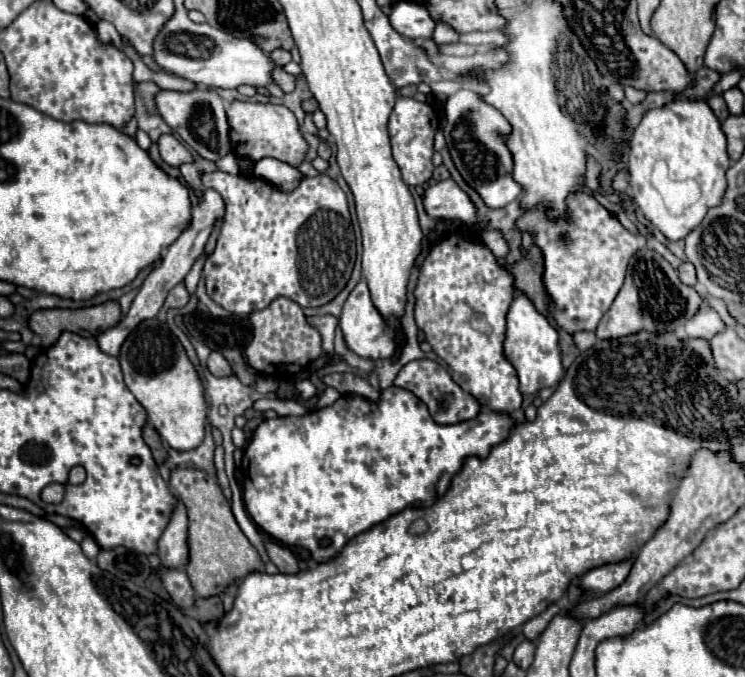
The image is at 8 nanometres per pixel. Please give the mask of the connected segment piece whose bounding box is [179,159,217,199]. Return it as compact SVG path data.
M199 159L195 163L189 163L189 165L181 165L181 175L185 179L185 183L195 191L195 195L201 199L203 197L203 185L201 185L201 173L205 171L217 171L217 165L215 163L209 163L205 159Z

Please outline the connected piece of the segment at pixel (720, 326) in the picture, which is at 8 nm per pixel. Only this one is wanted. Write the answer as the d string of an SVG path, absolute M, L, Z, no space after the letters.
M703 299L703 305L699 311L685 323L685 331L689 337L703 337L711 339L713 335L721 333L725 329L725 323L717 315L717 311Z

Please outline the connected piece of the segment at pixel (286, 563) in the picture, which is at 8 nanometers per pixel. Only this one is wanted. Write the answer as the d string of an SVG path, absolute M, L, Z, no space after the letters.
M267 541L267 553L269 553L269 559L277 565L277 569L281 573L299 573L297 559L287 547L283 547L275 541Z

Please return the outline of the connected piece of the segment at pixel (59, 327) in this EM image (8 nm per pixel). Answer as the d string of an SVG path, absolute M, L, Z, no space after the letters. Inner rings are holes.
M105 301L101 305L83 309L41 309L29 319L33 333L41 337L41 347L51 347L63 331L73 331L81 335L101 335L103 331L115 327L121 319L119 301Z

